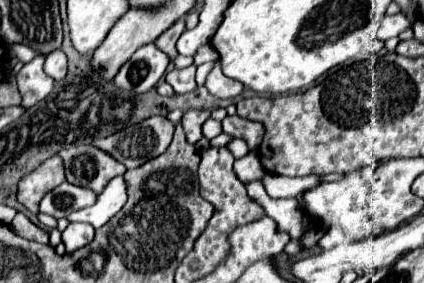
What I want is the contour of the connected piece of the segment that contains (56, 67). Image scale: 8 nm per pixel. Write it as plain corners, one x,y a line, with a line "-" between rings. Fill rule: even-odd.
54,49
54,51
50,51
48,55
46,55
46,63
44,63
44,71
52,77
52,79
56,79
56,81
60,81
64,75
66,75
66,55
64,55
64,51
62,49

